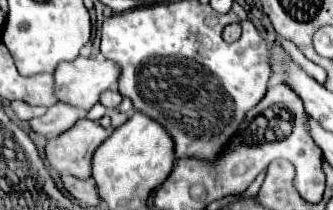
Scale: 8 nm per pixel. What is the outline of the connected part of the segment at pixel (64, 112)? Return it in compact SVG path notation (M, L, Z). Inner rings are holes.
M58 102L46 110L44 116L28 120L28 126L42 134L44 138L54 138L62 132L66 132L74 122L82 118L82 110L74 110L74 106L66 106L64 102Z

